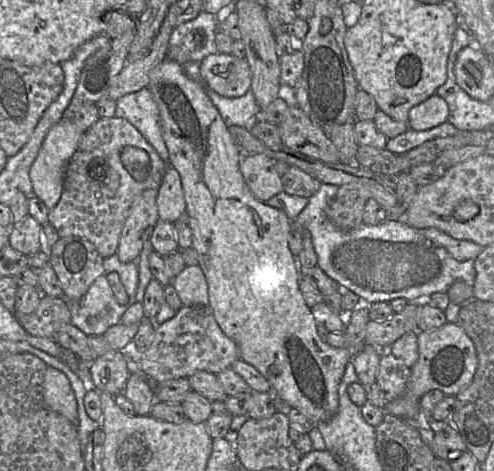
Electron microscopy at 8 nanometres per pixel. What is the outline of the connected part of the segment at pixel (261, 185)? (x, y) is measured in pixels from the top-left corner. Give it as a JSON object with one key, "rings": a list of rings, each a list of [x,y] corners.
{"rings":[[[265,154],[243,155],[240,170],[253,195],[262,202],[284,191],[275,160]]]}

